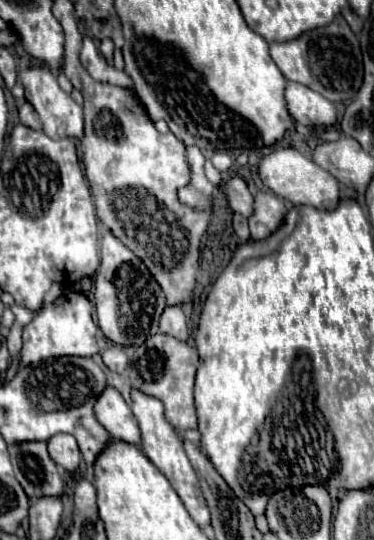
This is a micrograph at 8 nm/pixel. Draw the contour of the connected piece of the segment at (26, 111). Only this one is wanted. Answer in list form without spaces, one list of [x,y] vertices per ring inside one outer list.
[[[27,103],[19,107],[19,117],[21,117],[21,123],[27,125],[27,127],[37,127],[37,129],[41,127],[41,125],[39,125],[39,123],[41,123],[41,121],[39,121],[39,115],[37,115],[35,109],[33,109],[31,105],[27,105]]]

